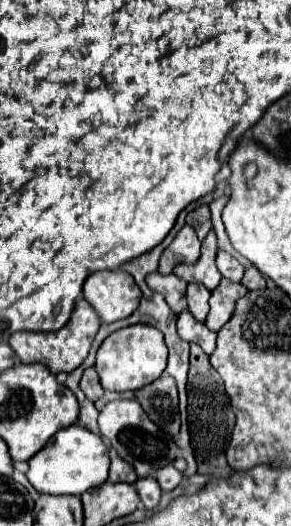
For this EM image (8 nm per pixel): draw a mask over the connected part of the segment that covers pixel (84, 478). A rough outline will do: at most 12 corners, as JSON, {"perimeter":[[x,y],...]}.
{"perimeter":[[77,424],[29,460],[41,494],[75,494],[107,480],[109,446]]}

